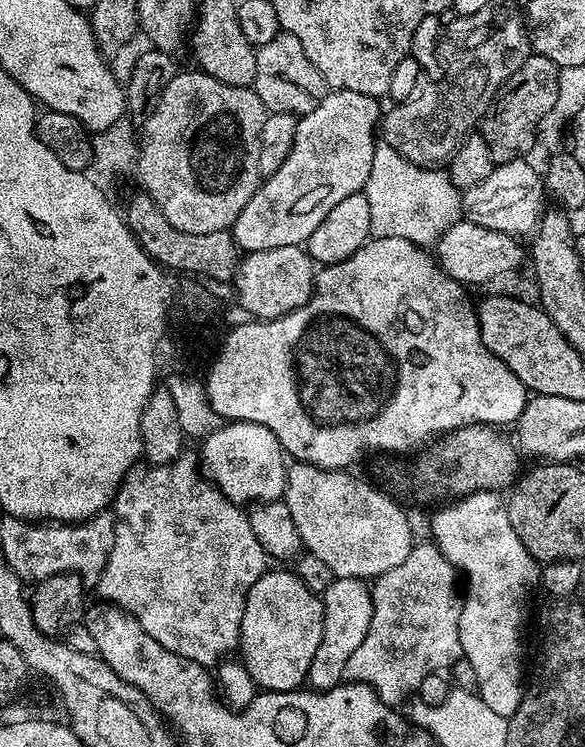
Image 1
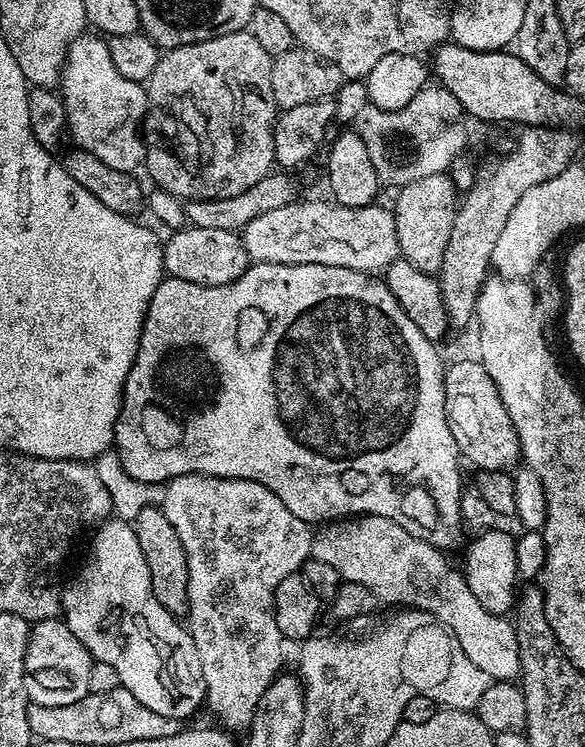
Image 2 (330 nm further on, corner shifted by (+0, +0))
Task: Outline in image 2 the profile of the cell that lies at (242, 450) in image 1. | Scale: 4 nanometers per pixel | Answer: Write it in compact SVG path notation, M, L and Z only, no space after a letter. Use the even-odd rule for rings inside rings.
M186 474L185 476L175 476L167 481L168 491L162 505L166 518L170 520L170 526L174 526L174 534L182 542L182 550L186 550L186 566L188 567L188 614L186 617L186 627L192 633L194 646L198 650L198 658L202 662L202 674L204 675L204 690L208 708L221 720L219 723L225 729L240 728L246 730L252 725L252 715L270 682L275 680L281 671L280 663L284 660L284 647L286 641L282 633L278 630L276 621L276 609L274 608L274 594L278 590L278 582L282 578L297 575L303 569L305 562L312 554L313 529L302 518L294 518L290 510L266 486L262 486L257 480L235 480L234 478L222 478L221 476L203 476L202 474Z

